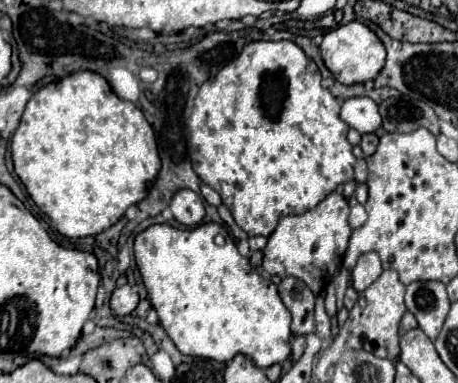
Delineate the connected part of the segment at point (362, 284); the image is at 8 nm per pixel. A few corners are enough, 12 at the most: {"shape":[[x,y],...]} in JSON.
{"shape":[[363,253],[351,271],[357,291],[381,275],[377,253]]}

